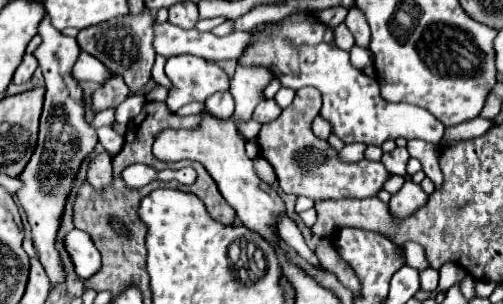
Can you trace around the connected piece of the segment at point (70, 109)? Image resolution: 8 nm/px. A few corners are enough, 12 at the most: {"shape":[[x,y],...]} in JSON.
{"shape":[[40,22],[46,78],[40,144],[16,192],[38,258],[64,280],[54,248],[80,162],[98,143],[70,70],[74,38]]}

